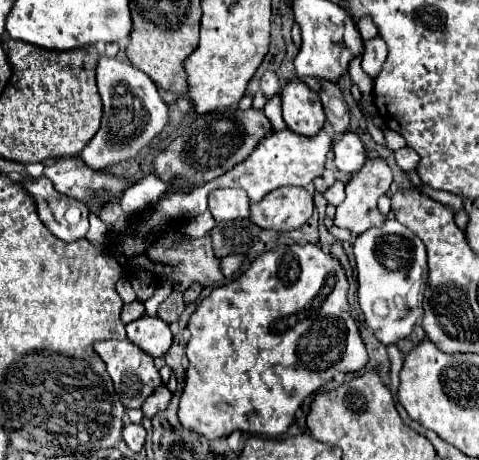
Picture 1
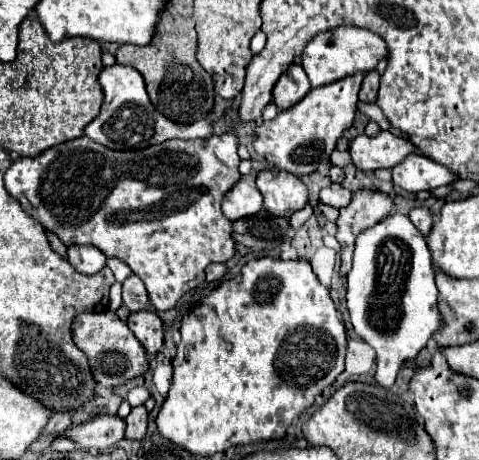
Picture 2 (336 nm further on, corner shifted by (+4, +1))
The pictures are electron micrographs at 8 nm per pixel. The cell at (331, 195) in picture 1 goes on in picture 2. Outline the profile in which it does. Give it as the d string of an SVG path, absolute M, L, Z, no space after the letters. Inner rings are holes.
M333 183L331 187L327 187L327 189L321 191L321 203L325 203L325 205L341 209L341 207L347 207L349 201L351 201L351 191L343 189L341 185Z

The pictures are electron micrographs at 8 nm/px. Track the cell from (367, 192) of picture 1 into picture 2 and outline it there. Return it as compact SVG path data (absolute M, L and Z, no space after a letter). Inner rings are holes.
M357 191L347 207L341 209L337 219L337 241L341 243L341 275L345 277L351 269L355 237L383 221L393 207L393 201L387 193L381 191Z

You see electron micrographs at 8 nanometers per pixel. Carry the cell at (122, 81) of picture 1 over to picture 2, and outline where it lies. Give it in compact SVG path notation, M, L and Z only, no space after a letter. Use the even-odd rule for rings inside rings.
M113 65L105 67L99 77L105 99L101 113L85 127L85 135L109 149L119 149L119 151L133 151L133 149L145 149L169 139L195 139L195 137L211 137L213 135L213 123L209 119L195 121L191 125L179 125L169 121L167 117L159 115L155 107L151 107L151 101L147 99L147 91L143 87L143 77L135 67L123 67L123 65Z

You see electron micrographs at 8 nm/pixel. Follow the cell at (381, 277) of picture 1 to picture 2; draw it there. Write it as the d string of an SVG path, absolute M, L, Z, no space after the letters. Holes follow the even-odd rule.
M395 213L359 233L353 267L347 273L347 309L355 333L377 353L377 383L389 389L399 367L419 355L443 321L437 307L431 253L425 237L407 215Z

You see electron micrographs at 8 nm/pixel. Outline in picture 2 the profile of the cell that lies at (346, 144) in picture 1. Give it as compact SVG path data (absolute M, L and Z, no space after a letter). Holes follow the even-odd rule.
M381 131L375 137L359 135L351 141L351 157L357 169L375 171L375 169L393 169L407 155L421 153L413 143L393 135L391 131Z

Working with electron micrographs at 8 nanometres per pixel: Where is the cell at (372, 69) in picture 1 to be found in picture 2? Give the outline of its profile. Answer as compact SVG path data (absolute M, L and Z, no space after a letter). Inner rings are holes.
M369 71L365 75L365 79L363 79L363 85L361 85L361 91L359 91L359 101L375 103L377 91L379 91L379 73L377 71Z

